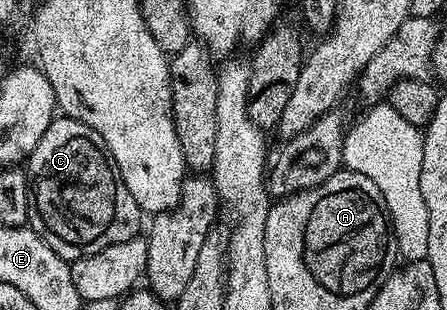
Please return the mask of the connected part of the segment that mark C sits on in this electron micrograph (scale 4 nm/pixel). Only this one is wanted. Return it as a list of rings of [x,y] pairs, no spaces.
[[[63,115],[53,119],[50,127],[44,129],[42,139],[38,139],[38,147],[34,147],[32,154],[26,158],[26,172],[28,175],[28,225],[62,260],[71,263],[86,255],[94,255],[94,251],[102,251],[102,247],[110,247],[110,243],[126,243],[126,239],[135,237],[141,232],[142,210],[138,207],[138,203],[134,203],[134,195],[130,195],[130,191],[126,191],[126,183],[122,183],[120,172],[116,170],[116,165],[112,162],[112,156],[108,153],[102,135],[98,135],[98,131],[86,127],[86,123]]]

